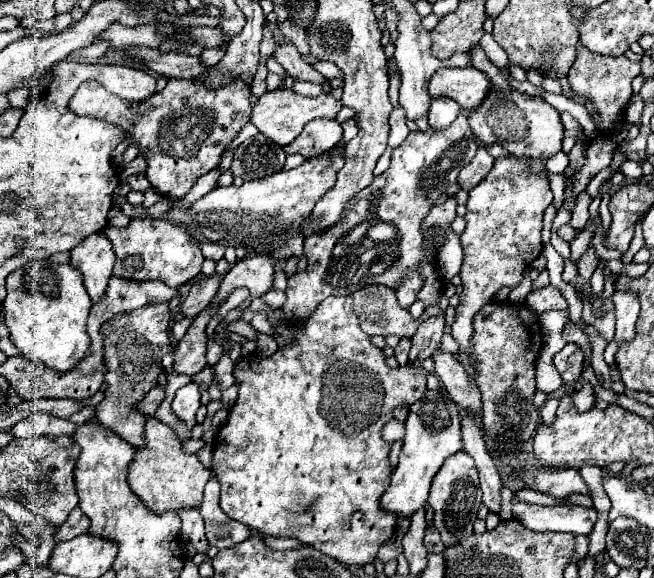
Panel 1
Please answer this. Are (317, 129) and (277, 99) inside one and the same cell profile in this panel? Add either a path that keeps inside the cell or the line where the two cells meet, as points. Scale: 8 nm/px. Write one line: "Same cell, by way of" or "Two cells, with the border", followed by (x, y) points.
Two cells, with the border (284, 148), (300, 136), (308, 122), (318, 118), (335, 119)

